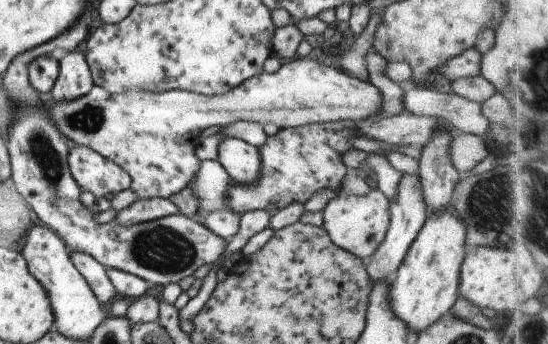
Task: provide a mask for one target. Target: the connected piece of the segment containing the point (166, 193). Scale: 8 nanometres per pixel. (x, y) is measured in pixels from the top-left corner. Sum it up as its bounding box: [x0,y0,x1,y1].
[42,56,385,200]

